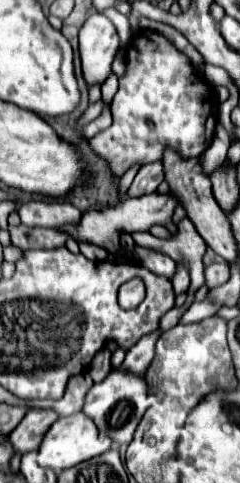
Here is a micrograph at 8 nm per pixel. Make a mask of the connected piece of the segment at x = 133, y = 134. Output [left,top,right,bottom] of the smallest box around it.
[89,30,217,180]

